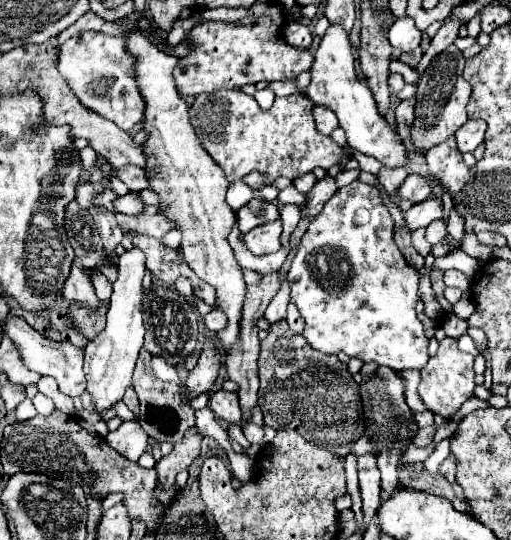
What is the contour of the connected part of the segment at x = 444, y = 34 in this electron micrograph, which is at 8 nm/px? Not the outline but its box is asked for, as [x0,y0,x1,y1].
[418,19,466,73]

